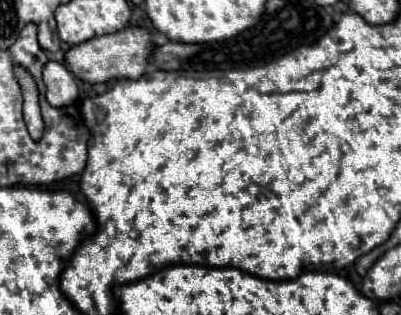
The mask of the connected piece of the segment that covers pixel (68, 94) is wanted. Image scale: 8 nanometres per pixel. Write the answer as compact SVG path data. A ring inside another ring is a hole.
M50 59L44 65L44 83L46 83L46 99L54 107L64 107L78 101L78 85L68 67L60 61Z

